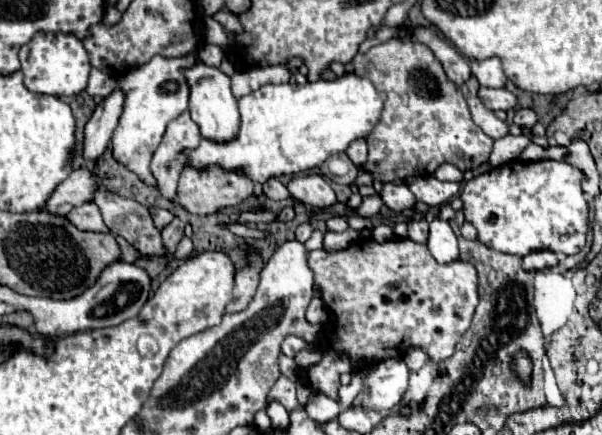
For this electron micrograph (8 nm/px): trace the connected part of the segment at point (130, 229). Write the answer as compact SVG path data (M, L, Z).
M99 188L93 196L99 206L107 228L115 236L123 236L143 256L165 256L167 248L161 238L161 230L155 228L151 212L137 200L129 200Z

